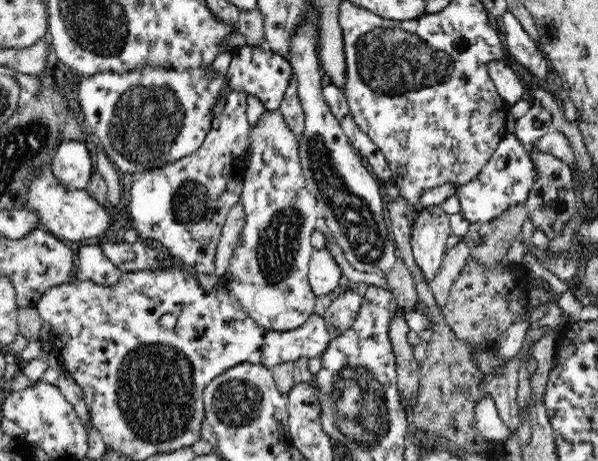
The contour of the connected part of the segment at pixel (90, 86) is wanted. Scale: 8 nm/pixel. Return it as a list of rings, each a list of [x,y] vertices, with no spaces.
[[[146,63],[144,67],[130,73],[104,71],[82,77],[82,81],[78,83],[78,99],[84,121],[101,141],[99,147],[104,149],[120,173],[136,173],[162,167],[194,153],[202,145],[214,117],[211,105],[217,100],[225,84],[225,77],[210,79],[208,69],[209,67],[200,67],[190,71],[174,71]]]

